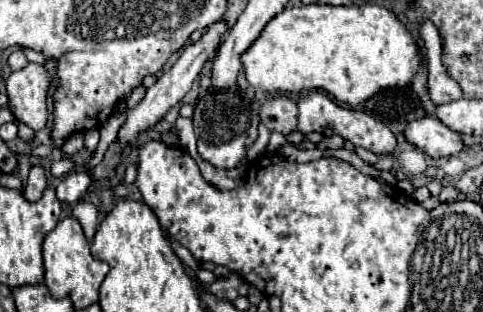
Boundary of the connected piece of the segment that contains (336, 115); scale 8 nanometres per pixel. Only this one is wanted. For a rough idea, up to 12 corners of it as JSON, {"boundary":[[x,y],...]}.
{"boundary":[[320,91],[298,99],[298,129],[340,135],[372,153],[392,153],[378,119],[338,106]]}

